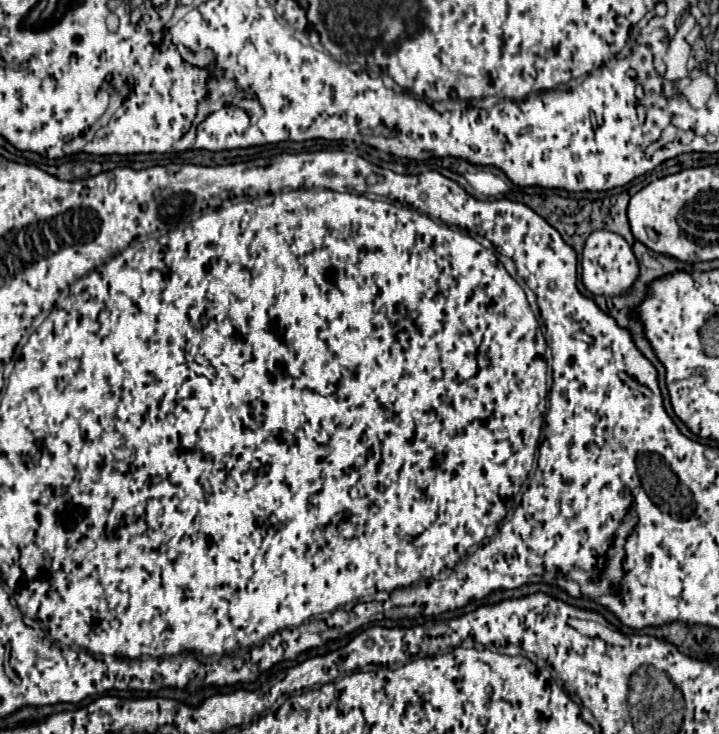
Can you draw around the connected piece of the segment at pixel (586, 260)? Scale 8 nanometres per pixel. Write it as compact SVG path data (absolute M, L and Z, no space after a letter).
M596 230L586 240L582 252L582 282L592 294L606 294L618 296L630 288L630 284L638 276L638 262L632 254L632 248L622 236L616 236L608 230Z

